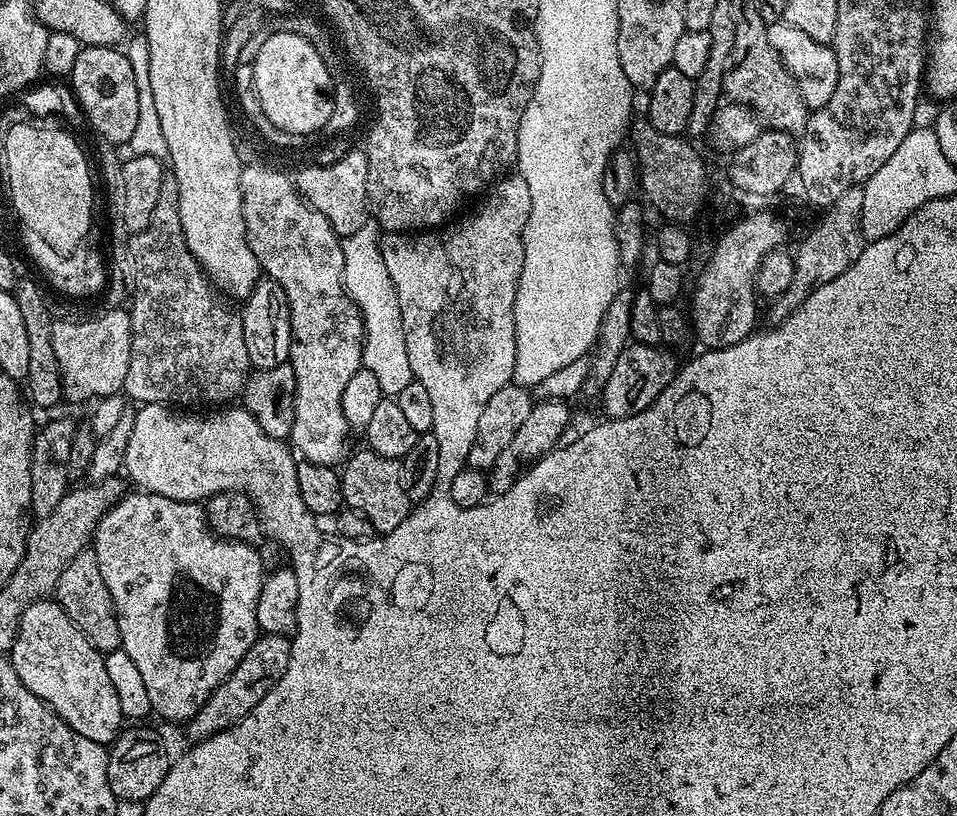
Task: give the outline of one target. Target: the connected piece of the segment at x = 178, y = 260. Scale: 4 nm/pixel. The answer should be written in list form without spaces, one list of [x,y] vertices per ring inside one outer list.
[[[165,175],[150,226],[129,239],[127,262],[132,275],[132,349],[123,387],[127,399],[140,406],[224,406],[235,401],[250,375],[242,318],[231,303],[216,300],[212,281],[186,246],[178,214],[178,182],[172,175]]]

